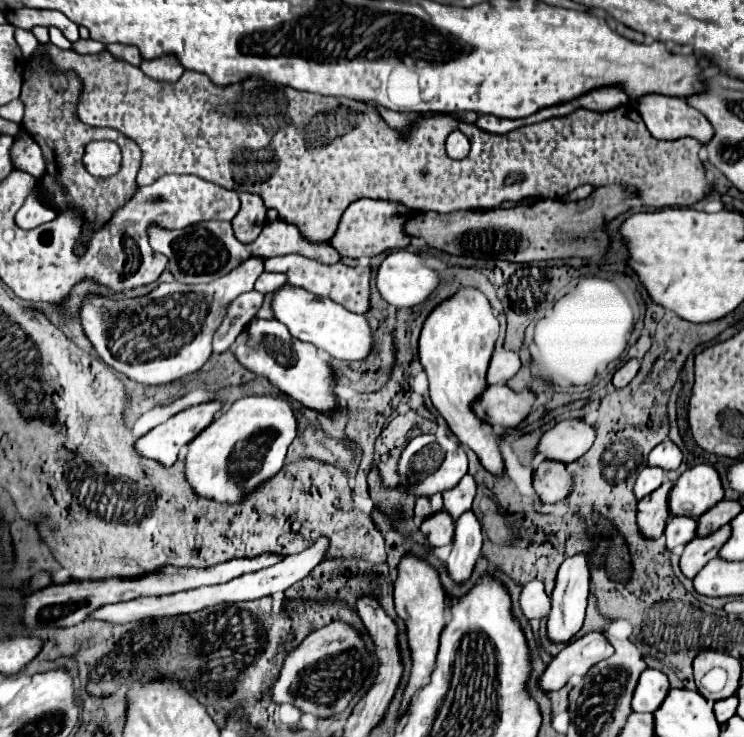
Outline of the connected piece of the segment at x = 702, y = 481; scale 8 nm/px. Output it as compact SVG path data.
M696 465L686 469L668 497L670 515L700 517L718 501L722 501L724 489L720 477L710 465Z

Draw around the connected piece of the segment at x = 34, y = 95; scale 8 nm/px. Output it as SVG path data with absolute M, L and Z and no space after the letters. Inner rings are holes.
M38 55L26 65L22 93L20 93L20 99L26 107L22 125L32 135L32 139L40 145L44 159L46 159L46 169L58 171L58 173L48 173L50 177L56 177L56 179L40 179L40 187L56 209L62 209L64 205L74 205L80 211L84 211L84 219L86 223L90 223L90 227L98 227L106 223L112 211L120 207L124 199L130 199L130 195L134 195L134 191L138 189L134 179L140 169L142 151L136 141L128 139L124 133L116 129L84 125L76 115L76 105L78 105L80 95L82 95L82 81L78 79L78 75L74 71L58 71L56 67L52 67L46 55ZM94 139L108 139L120 145L122 169L114 177L116 181L114 179L98 181L96 177L90 177L90 173L84 169L82 158L85 147ZM64 187L66 187L66 195L62 191Z

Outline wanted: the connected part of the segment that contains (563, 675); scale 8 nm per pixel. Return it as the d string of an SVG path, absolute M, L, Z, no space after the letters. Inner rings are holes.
M600 631L588 633L572 643L568 643L556 659L550 661L546 671L538 679L538 689L542 693L558 691L566 685L572 675L586 675L592 665L602 659L608 659L614 653L614 647L604 639Z

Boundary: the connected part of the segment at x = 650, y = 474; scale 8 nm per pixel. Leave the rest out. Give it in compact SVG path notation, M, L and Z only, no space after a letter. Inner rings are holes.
M646 467L638 479L636 479L636 485L634 485L634 495L636 499L644 499L646 495L650 495L652 491L656 491L660 485L662 485L662 469L658 467Z

